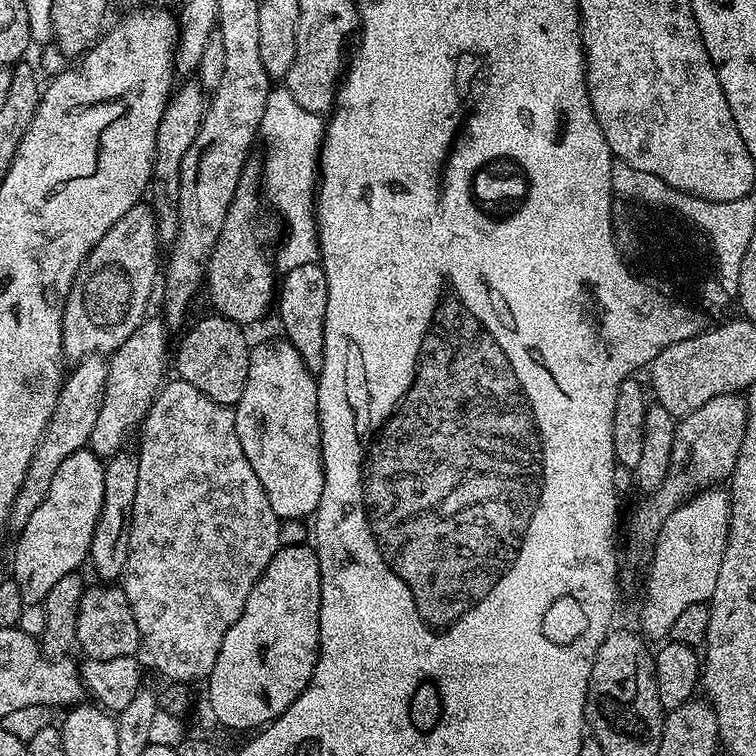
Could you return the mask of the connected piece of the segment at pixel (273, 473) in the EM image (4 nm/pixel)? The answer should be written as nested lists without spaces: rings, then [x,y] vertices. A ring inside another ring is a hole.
[[[268,340],[251,349],[246,390],[234,406],[242,454],[254,466],[254,474],[258,474],[258,482],[262,482],[262,490],[266,490],[266,498],[281,521],[311,517],[322,498],[324,463],[316,382],[317,377],[291,342]]]

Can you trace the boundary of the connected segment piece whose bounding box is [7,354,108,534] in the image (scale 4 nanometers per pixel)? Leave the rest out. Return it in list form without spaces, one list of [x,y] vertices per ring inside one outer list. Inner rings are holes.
[[[89,354],[75,363],[76,368],[67,373],[64,383],[60,385],[58,402],[54,406],[54,414],[44,431],[44,437],[38,442],[38,450],[34,450],[34,458],[30,458],[30,466],[26,470],[26,478],[18,490],[8,515],[7,527],[19,534],[26,522],[30,522],[30,514],[42,506],[42,498],[46,498],[46,490],[50,490],[50,482],[54,482],[54,473],[70,454],[85,447],[94,430],[94,422],[98,422],[98,410],[102,410],[102,394],[106,390],[108,377],[108,360],[100,354]]]

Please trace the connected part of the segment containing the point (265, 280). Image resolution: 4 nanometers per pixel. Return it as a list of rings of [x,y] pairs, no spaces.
[[[250,162],[246,167],[244,167],[244,173],[242,174],[242,178],[238,182],[238,190],[236,191],[236,197],[234,198],[234,202],[230,202],[230,210],[226,214],[226,222],[222,226],[222,234],[218,238],[218,242],[214,246],[214,250],[212,251],[212,257],[208,259],[208,267],[206,269],[206,288],[208,286],[208,296],[212,299],[212,304],[217,313],[219,315],[226,317],[227,320],[232,320],[234,323],[241,326],[249,326],[248,324],[252,324],[255,320],[260,320],[264,315],[268,312],[268,307],[273,307],[274,297],[278,292],[278,276],[274,271],[273,261],[270,259],[269,253],[268,256],[264,253],[264,236],[260,233],[260,200],[262,204],[262,196],[258,191],[258,177],[261,175],[262,168],[259,163]]]

